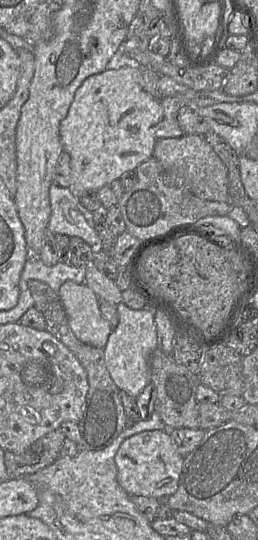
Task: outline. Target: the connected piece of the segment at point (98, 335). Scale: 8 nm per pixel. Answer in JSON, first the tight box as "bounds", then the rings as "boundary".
{"bounds":[59,281,112,349],"boundary":[[[65,281],[59,297],[69,326],[81,342],[104,349],[112,332],[109,322],[102,316],[99,298],[85,283]]]}

